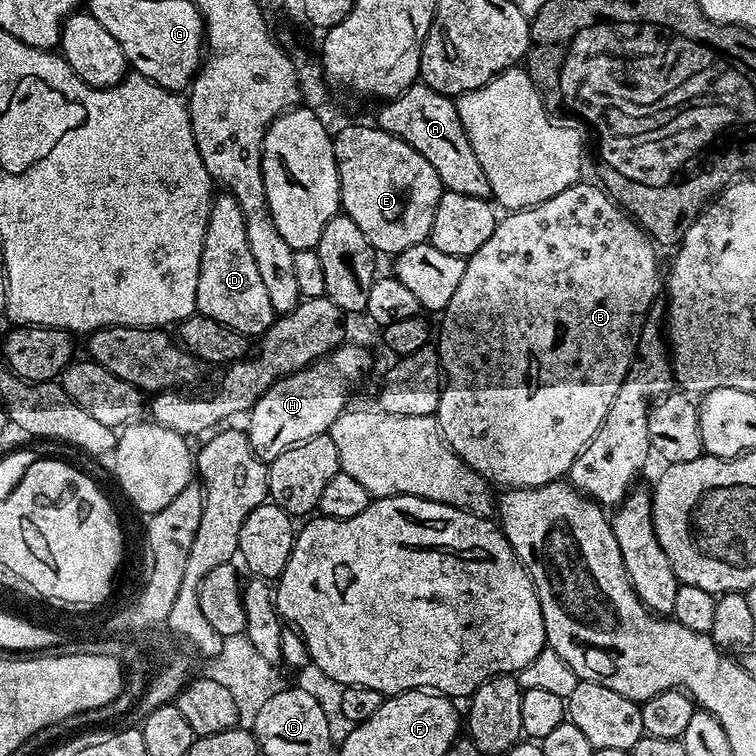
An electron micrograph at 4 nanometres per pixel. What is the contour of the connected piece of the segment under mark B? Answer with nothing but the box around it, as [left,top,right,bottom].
[436,183,662,490]

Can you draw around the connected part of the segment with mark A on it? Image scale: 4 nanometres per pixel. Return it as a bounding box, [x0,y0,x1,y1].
[379,82,492,197]

